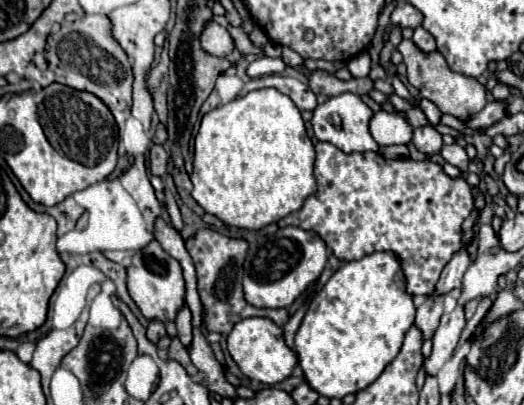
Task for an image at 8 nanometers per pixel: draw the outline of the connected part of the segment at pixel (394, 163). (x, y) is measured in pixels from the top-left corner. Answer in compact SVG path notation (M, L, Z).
M316 143L314 175L318 181L318 191L306 197L302 209L280 219L280 227L296 225L316 231L340 261L354 261L374 251L392 251L402 263L408 293L434 293L434 285L444 265L462 245L462 221L468 217L474 205L470 185L462 177L446 175L442 165L432 161L384 159L380 153L344 153L330 143Z

